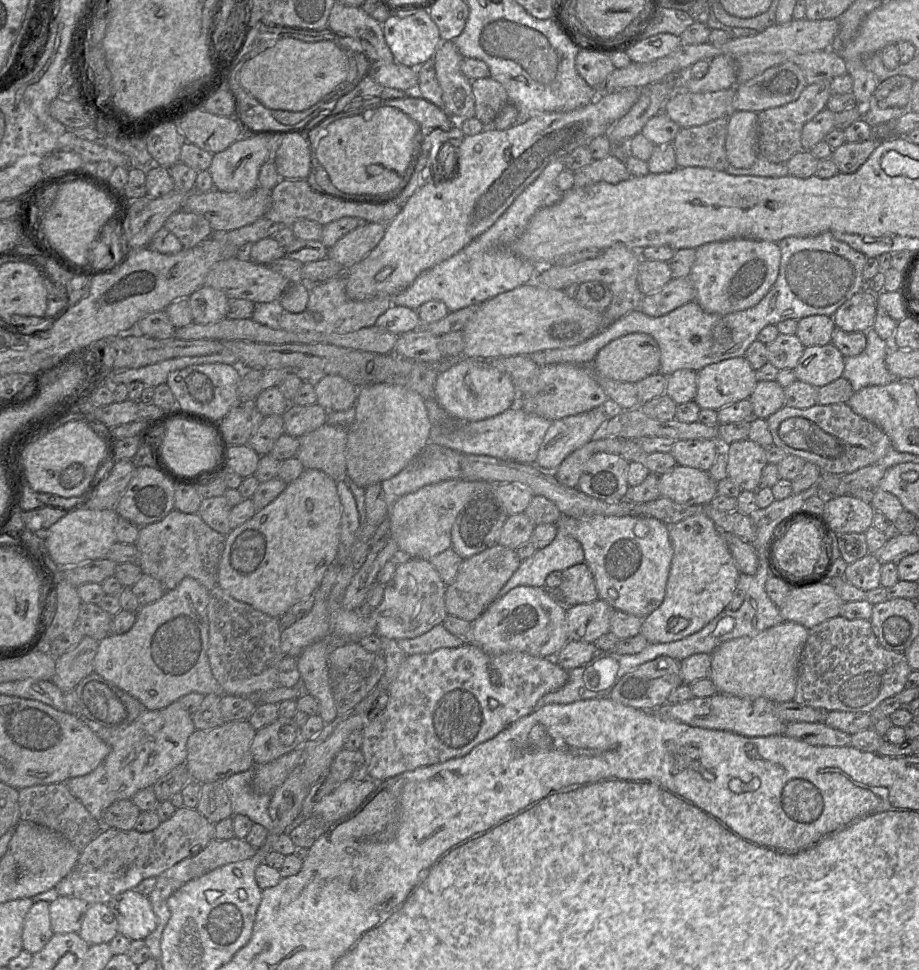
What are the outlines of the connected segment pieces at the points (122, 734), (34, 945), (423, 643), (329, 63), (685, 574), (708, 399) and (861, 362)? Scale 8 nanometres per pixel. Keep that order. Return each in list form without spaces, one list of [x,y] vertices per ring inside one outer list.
[[[180,701],[160,710],[145,710],[124,728],[107,728],[85,720],[111,751],[92,772],[65,782],[70,792],[102,823],[104,811],[115,801],[131,799],[141,789],[152,788],[159,778],[185,763],[187,741],[196,729],[192,715]]]
[[[35,902],[25,917],[23,949],[31,954],[41,951],[54,935],[50,920],[50,903]]]
[[[442,624],[436,625],[418,637],[396,641],[408,656],[432,653],[440,648],[457,648],[465,644],[459,637],[451,634]]]
[[[288,32],[282,35],[272,47],[269,47],[265,51],[259,53],[255,57],[251,58],[243,64],[239,71],[239,83],[251,96],[257,99],[261,104],[270,110],[286,110],[286,111],[302,111],[309,107],[316,105],[322,98],[329,94],[333,89],[335,89],[339,84],[341,84],[348,75],[349,62],[344,51],[332,41],[319,41],[319,42],[308,42],[309,36],[302,36],[299,33]]]
[[[705,514],[687,517],[669,526],[673,557],[662,604],[643,619],[640,634],[649,644],[666,643],[700,631],[729,604],[740,571],[722,537],[722,532]]]
[[[745,356],[709,364],[697,372],[694,401],[701,409],[719,410],[749,399],[757,382],[756,371]]]
[[[873,328],[865,333],[865,350],[857,356],[845,358],[842,377],[851,383],[854,392],[868,386],[887,385],[901,380],[886,367],[886,356],[890,351],[891,341],[883,340]]]

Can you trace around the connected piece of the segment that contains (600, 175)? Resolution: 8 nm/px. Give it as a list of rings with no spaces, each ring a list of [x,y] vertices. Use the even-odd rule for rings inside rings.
[[[613,153],[603,159],[594,160],[573,173],[573,188],[586,188],[598,182],[617,184],[631,178],[625,161],[620,160]]]

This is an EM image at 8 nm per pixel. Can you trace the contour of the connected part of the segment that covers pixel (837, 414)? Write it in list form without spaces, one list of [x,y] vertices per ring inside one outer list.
[[[847,403],[816,404],[810,408],[783,406],[767,419],[773,446],[816,464],[822,472],[846,475],[879,462],[891,448],[889,437],[874,423],[855,413]]]

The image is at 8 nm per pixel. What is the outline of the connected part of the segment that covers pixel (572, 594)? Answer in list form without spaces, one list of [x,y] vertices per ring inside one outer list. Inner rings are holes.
[[[584,562],[562,571],[559,589],[562,592],[566,607],[585,604],[598,599],[594,577]]]

